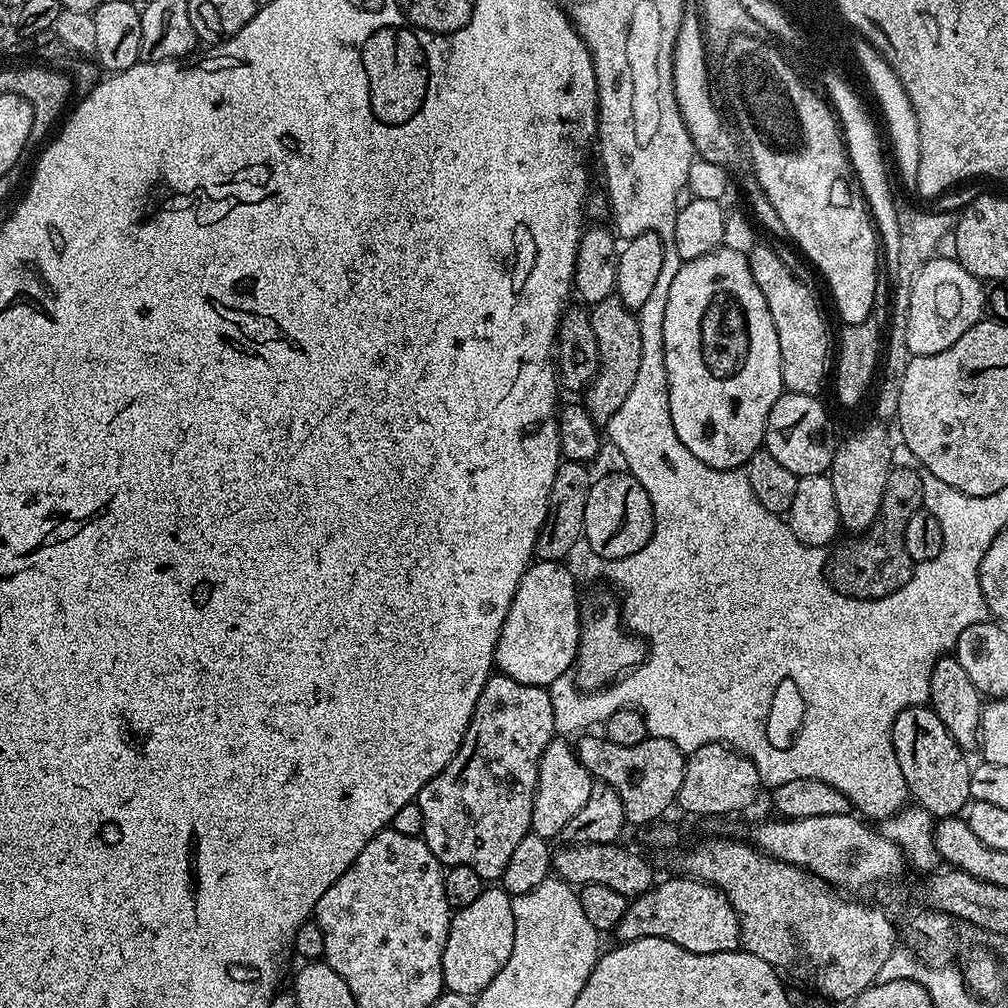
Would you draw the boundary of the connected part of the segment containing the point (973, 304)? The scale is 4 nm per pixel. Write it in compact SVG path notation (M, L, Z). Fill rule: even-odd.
M933 259L918 271L911 282L910 308L907 319L906 344L912 356L938 354L946 346L954 346L970 326L986 312L986 288L960 264L959 260Z

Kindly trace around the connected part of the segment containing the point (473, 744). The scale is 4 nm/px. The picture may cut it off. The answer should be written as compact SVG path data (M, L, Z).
M503 674L489 676L486 686L482 686L478 706L474 706L462 746L458 746L458 754L454 754L448 765L434 778L430 778L426 786L422 786L414 801L422 810L422 838L440 859L441 865L470 866L470 870L478 870L484 881L499 881L518 842L522 842L532 827L538 770L546 746L556 735L554 706L548 688L526 686Z

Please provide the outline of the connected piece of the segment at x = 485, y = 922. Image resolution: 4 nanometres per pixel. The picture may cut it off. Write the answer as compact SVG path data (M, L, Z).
M488 886L482 894L478 894L470 906L457 908L452 913L450 930L446 938L446 950L442 950L442 978L445 989L454 994L462 994L469 998L479 996L494 978L498 978L498 970L506 966L506 958L510 958L510 950L514 950L514 906L512 897L500 886Z

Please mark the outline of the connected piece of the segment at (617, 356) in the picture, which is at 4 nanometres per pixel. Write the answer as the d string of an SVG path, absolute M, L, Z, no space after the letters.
M607 296L602 302L591 305L590 315L594 326L594 338L598 338L600 373L592 379L582 396L582 403L597 425L607 425L608 419L626 402L626 394L634 387L638 365L642 359L642 334L638 334L636 312L628 308L619 296Z

